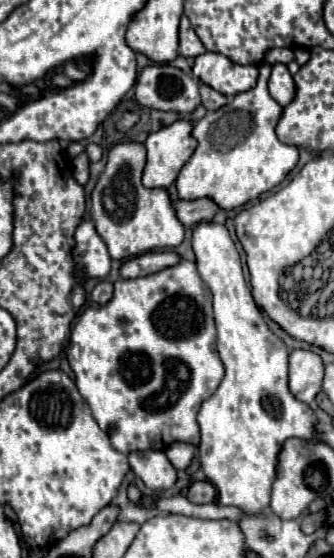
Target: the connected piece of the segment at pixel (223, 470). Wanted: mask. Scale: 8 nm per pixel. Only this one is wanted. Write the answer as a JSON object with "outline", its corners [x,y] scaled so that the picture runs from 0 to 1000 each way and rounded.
{"outline":[[[596,400],[578,410],[578,450],[590,461],[590,482],[608,504],[626,511],[638,525],[638,557],[650,579],[650,633],[674,654],[674,676],[656,697],[602,726],[596,733],[596,765],[602,765],[602,794],[596,794],[596,826],[620,858],[644,869],[656,884],[662,905],[722,909],[740,923],[781,919],[811,898],[817,855],[829,855],[829,805],[841,805],[841,790],[865,783],[913,783],[913,790],[949,787],[949,747],[943,737],[889,719],[877,704],[865,704],[865,625],[793,579],[775,550],[751,532],[751,518],[734,507],[722,461],[710,443],[674,403],[650,400]]]}

